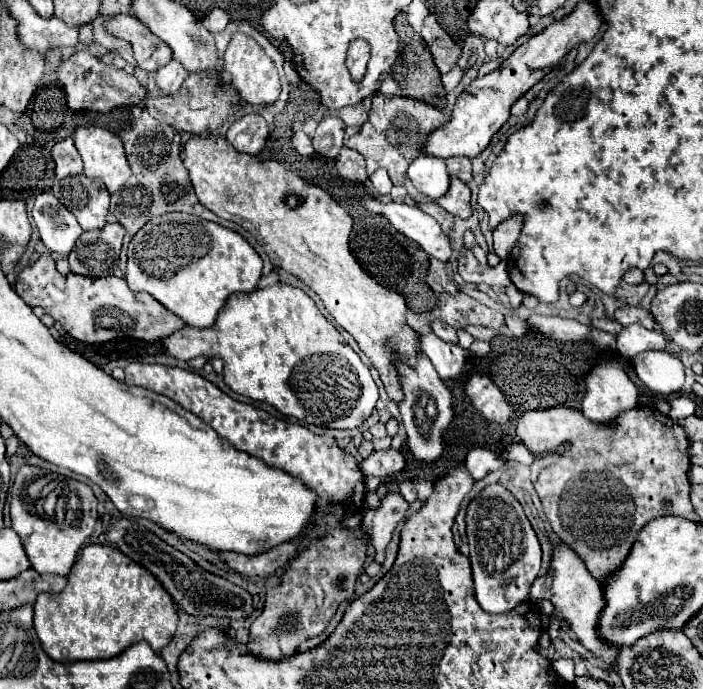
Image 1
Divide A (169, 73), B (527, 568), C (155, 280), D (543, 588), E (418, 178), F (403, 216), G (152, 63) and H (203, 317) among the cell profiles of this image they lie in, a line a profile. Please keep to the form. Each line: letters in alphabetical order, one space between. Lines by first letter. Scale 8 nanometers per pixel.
A
B
C H
D
E
F
G

